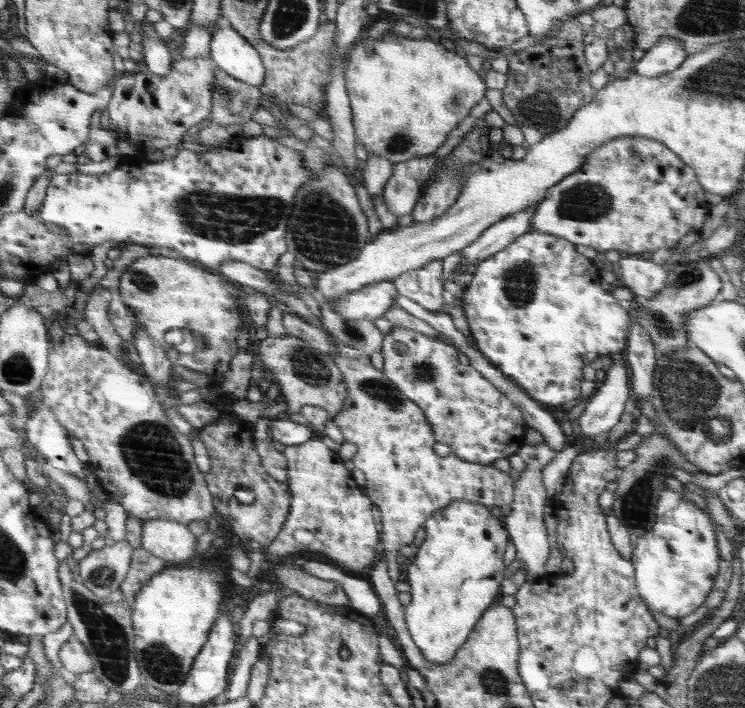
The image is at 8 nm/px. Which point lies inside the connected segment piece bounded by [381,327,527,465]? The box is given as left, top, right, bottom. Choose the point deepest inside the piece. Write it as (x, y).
(468, 413)

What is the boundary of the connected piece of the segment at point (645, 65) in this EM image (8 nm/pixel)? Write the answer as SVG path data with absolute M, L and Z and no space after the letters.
M664 38L645 51L640 60L634 61L634 72L654 78L676 70L686 57L686 51L678 39Z

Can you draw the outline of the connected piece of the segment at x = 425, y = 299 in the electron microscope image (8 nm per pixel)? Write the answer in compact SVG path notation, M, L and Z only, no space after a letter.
M436 259L415 271L404 271L395 280L397 294L408 298L428 311L443 311L446 305L442 293L444 285L442 280L443 259Z

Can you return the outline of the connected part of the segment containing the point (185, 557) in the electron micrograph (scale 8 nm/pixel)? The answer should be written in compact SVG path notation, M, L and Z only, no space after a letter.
M147 519L142 530L141 547L150 554L164 559L168 566L182 566L198 557L198 537L185 524L170 519Z

